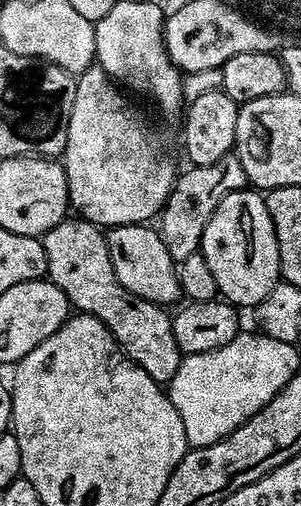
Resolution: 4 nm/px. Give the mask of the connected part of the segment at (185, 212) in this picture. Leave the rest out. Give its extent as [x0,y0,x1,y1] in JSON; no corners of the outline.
[158,153,249,264]

